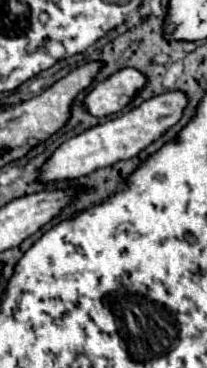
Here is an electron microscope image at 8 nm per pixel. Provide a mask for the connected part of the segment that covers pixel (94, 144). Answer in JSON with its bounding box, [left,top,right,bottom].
[41,91,189,183]

